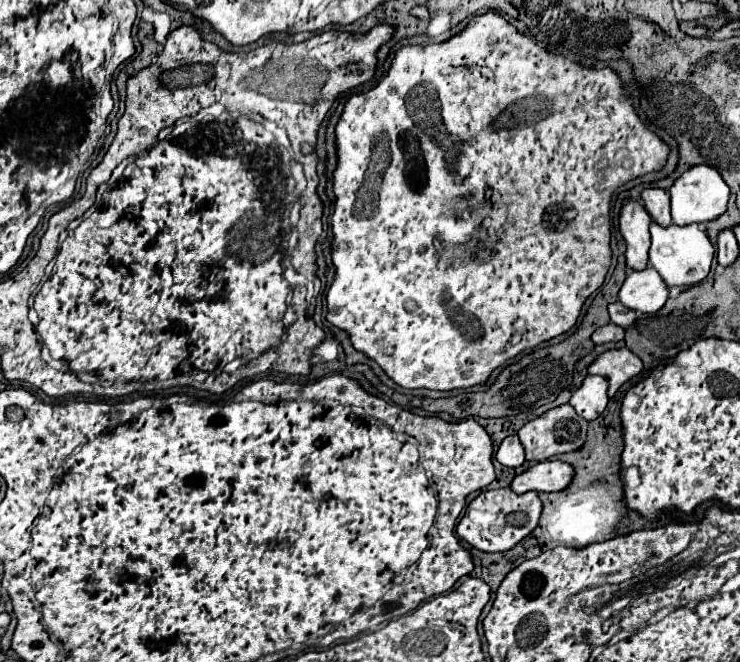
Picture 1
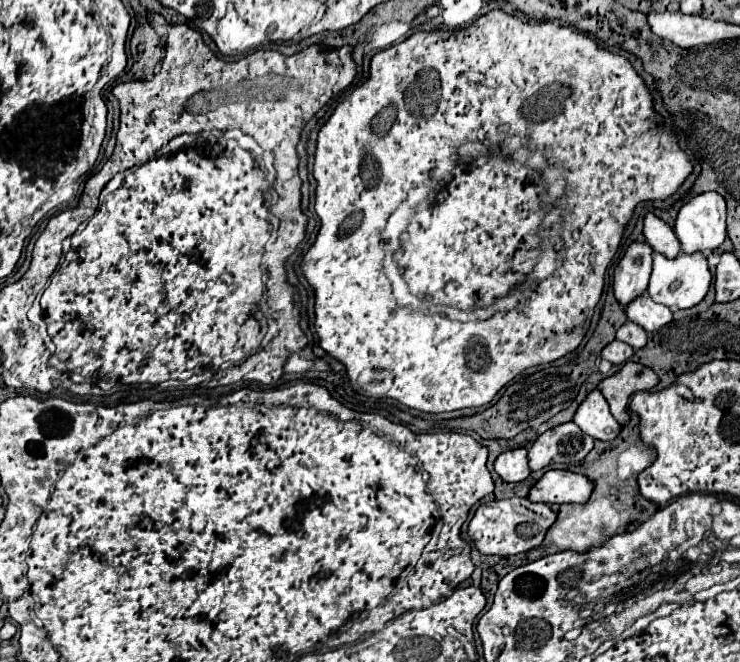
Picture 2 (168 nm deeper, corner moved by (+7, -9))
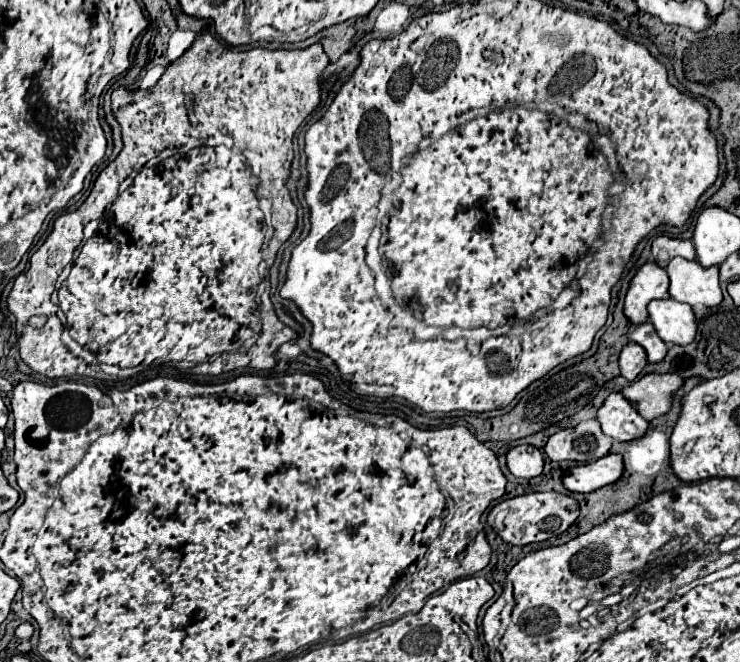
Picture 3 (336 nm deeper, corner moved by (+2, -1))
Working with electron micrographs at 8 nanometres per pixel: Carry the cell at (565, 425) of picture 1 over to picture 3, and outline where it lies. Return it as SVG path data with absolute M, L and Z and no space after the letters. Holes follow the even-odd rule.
M596 419L582 421L572 429L554 433L544 451L552 461L584 461L602 459L610 453L614 439L606 437Z

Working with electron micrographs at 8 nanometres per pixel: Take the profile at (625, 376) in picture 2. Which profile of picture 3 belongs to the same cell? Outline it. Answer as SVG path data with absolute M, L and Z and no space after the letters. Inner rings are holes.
M650 373L640 381L634 381L630 387L622 391L626 399L630 399L642 417L648 421L662 417L672 407L674 393L684 385L684 379L676 373Z

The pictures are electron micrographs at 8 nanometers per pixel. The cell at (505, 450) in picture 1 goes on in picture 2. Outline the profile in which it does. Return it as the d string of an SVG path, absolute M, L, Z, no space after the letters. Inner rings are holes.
M517 447L517 449L509 449L503 451L497 459L495 459L495 471L503 481L523 481L527 479L529 465L527 465L527 451L525 447Z

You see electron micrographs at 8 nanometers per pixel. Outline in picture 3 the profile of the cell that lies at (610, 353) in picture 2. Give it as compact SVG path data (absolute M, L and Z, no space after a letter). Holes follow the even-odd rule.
M628 343L620 353L620 371L628 381L634 381L646 363L646 351L636 343Z

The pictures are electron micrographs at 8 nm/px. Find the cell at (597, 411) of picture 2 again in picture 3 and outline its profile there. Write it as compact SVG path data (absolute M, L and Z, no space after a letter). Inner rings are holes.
M612 393L604 401L604 405L598 409L598 421L606 435L622 443L644 437L650 427L650 423L640 417L634 405L630 405L626 397L620 397L620 393Z

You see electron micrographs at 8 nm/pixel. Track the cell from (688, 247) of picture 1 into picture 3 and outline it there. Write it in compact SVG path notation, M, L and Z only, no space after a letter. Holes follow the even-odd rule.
M676 257L668 263L666 273L670 277L670 295L676 301L688 305L718 307L724 299L720 289L718 269L704 269L698 261L686 261Z

